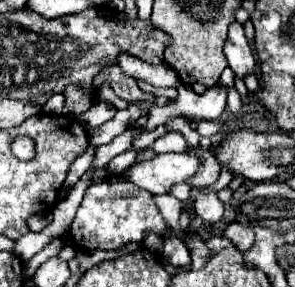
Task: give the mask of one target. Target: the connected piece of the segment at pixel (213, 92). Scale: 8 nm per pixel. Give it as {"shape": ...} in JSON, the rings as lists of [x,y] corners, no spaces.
{"shape":[[[180,84],[178,98],[162,108],[152,108],[150,120],[144,128],[152,130],[158,124],[164,124],[170,118],[196,118],[196,120],[218,120],[226,106],[226,90],[224,86],[216,84],[208,88],[204,94],[196,94],[190,86]]]}

